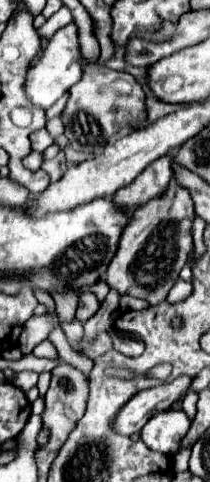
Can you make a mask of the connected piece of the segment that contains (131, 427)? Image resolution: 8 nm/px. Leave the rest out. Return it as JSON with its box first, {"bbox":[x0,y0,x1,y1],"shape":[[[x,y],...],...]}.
{"bbox":[112,376,190,436],"shape":[[[180,376],[170,384],[162,384],[150,390],[140,390],[134,394],[114,416],[112,428],[120,436],[138,436],[142,426],[158,412],[164,412],[174,404],[190,384],[188,376]]]}

